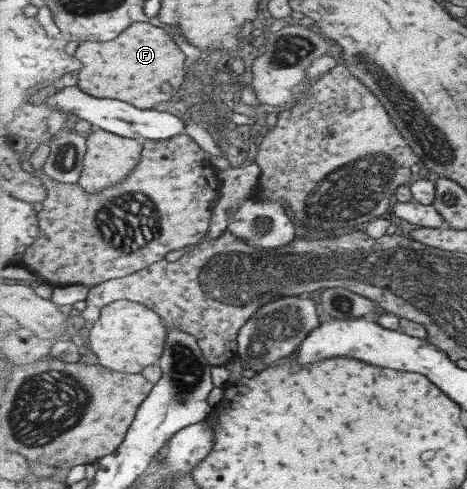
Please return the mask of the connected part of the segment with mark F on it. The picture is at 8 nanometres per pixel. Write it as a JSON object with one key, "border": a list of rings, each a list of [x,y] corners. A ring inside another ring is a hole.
{"border":[[[137,22],[123,33],[123,37],[117,37],[115,41],[109,43],[93,43],[85,41],[77,49],[79,61],[83,61],[83,69],[78,73],[77,85],[85,91],[91,93],[93,97],[115,97],[118,101],[129,102],[138,106],[139,109],[153,109],[159,103],[170,103],[171,97],[181,89],[185,81],[185,53],[179,49],[179,45],[173,41],[173,37],[149,22]]]}

